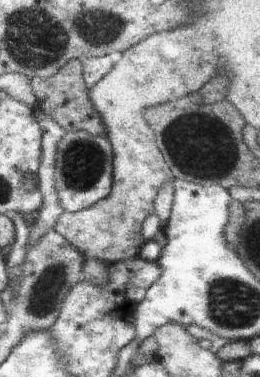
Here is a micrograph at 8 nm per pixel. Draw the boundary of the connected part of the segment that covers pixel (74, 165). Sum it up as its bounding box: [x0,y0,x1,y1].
[55,130,113,213]

